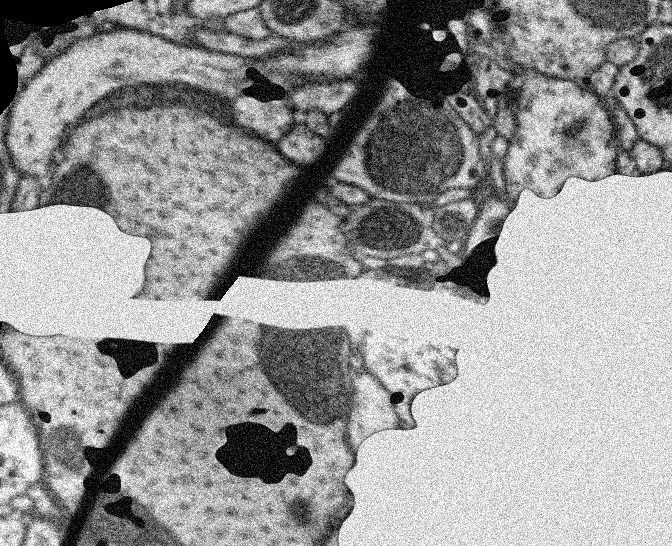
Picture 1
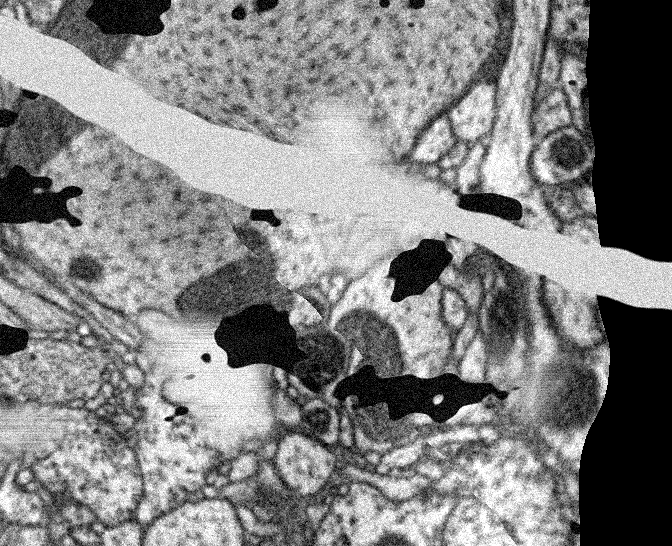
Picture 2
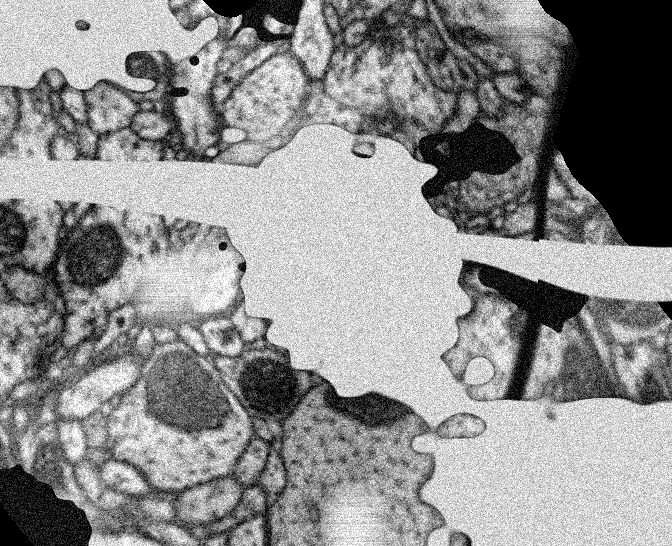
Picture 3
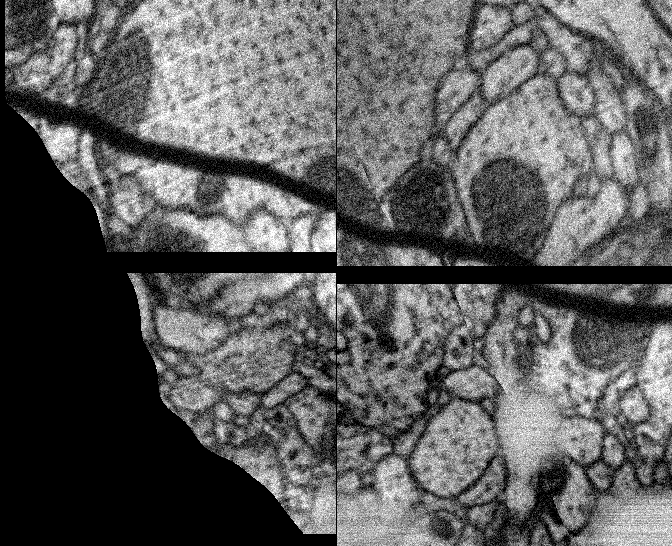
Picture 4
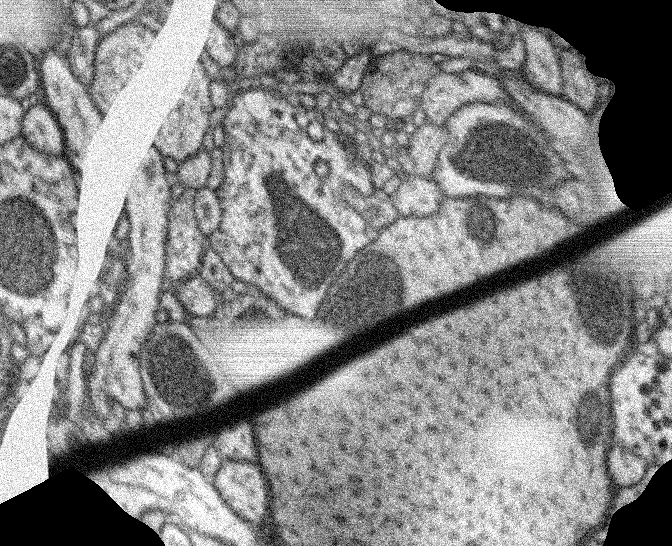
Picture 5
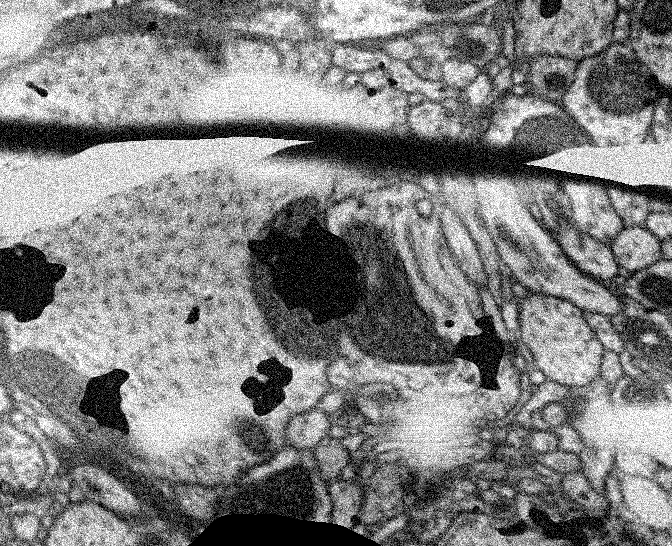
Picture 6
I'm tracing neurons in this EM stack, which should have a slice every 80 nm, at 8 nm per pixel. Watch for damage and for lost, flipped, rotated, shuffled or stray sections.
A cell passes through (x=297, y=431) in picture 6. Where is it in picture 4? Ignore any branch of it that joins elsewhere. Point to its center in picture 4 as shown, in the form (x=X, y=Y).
(x=264, y=236)

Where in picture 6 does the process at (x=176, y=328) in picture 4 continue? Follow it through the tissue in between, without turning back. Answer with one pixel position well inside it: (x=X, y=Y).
(x=348, y=496)

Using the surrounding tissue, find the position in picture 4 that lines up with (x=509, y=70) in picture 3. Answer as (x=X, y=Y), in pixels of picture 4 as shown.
(x=230, y=427)

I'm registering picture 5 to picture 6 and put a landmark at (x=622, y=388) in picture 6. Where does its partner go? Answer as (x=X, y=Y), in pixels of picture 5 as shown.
(x=114, y=3)

